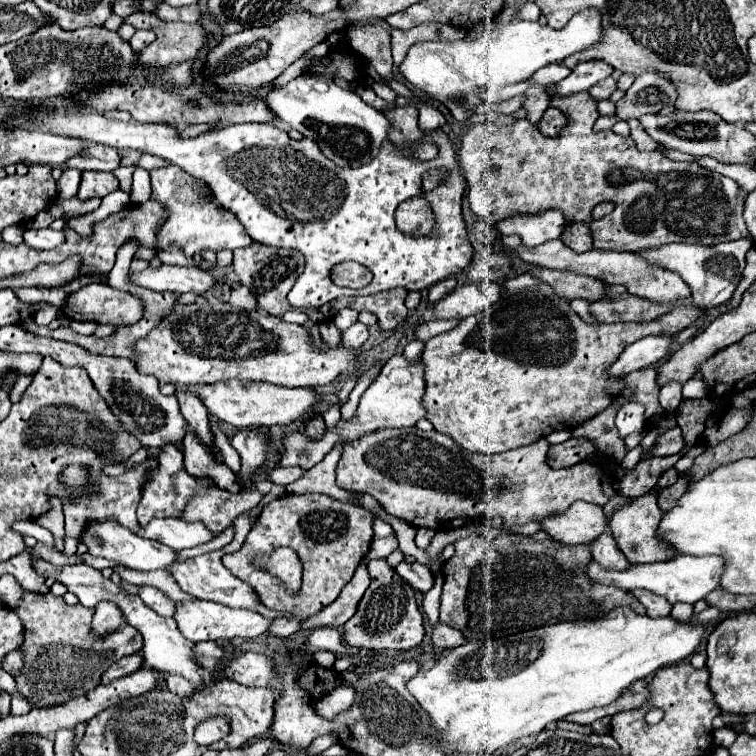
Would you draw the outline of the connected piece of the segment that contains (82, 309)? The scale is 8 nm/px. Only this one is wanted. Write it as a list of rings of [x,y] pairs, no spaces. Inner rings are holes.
[[[90,283],[70,293],[60,311],[72,321],[132,325],[142,319],[142,301],[134,293],[118,291],[104,283]]]

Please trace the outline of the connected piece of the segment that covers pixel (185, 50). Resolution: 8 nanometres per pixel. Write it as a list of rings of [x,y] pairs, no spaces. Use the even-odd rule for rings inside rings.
[[[134,13],[124,19],[136,29],[152,29],[156,41],[140,51],[138,63],[142,65],[172,65],[186,59],[196,59],[198,51],[206,43],[208,31],[202,25],[188,23],[164,23],[152,13]]]

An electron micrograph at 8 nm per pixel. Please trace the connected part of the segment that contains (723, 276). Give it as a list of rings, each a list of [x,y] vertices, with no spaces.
[[[742,237],[732,243],[718,243],[718,245],[686,245],[686,243],[668,243],[662,247],[648,247],[638,251],[642,259],[646,259],[654,267],[662,267],[666,271],[678,273],[692,289],[694,305],[698,307],[716,307],[728,301],[736,289],[736,283],[742,277],[744,257],[748,251],[748,239]]]

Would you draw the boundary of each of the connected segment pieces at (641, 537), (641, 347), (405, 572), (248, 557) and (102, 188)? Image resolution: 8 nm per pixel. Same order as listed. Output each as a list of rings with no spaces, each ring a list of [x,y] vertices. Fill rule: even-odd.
[[[652,489],[650,493],[632,499],[630,503],[626,503],[624,507],[618,507],[610,519],[608,519],[608,527],[618,543],[618,547],[622,549],[622,553],[626,555],[628,563],[654,563],[660,559],[670,559],[674,555],[674,549],[664,547],[664,543],[656,537],[656,529],[658,523],[662,519],[662,511],[658,507],[658,491]]]
[[[670,335],[644,337],[624,349],[624,353],[618,357],[618,361],[610,367],[610,373],[612,375],[628,375],[630,371],[656,365],[660,359],[664,359],[668,355],[670,345],[672,345]]]
[[[400,563],[394,567],[398,571],[398,575],[402,575],[414,589],[426,593],[432,589],[434,585],[434,575],[432,571],[426,567],[426,565],[420,565],[420,563]]]
[[[284,493],[276,501],[264,505],[242,549],[224,555],[222,561],[226,563],[226,569],[230,569],[238,579],[250,583],[258,591],[266,607],[278,613],[292,615],[290,619],[286,617],[274,619],[270,627],[272,635],[290,637],[302,629],[302,621],[328,607],[340,595],[342,587],[350,583],[356,567],[368,553],[370,543],[372,543],[372,513],[368,509],[352,503],[336,501],[322,493],[302,493],[302,495]],[[282,545],[298,551],[298,557],[302,559],[304,565],[302,589],[298,597],[292,597],[286,591],[282,591],[280,583],[274,577],[270,577],[270,573],[250,563],[256,553],[270,553],[272,549]]]
[[[84,171],[82,183],[78,191],[78,199],[92,199],[92,197],[106,197],[108,193],[118,189],[118,179],[112,173],[98,173],[98,171]]]

